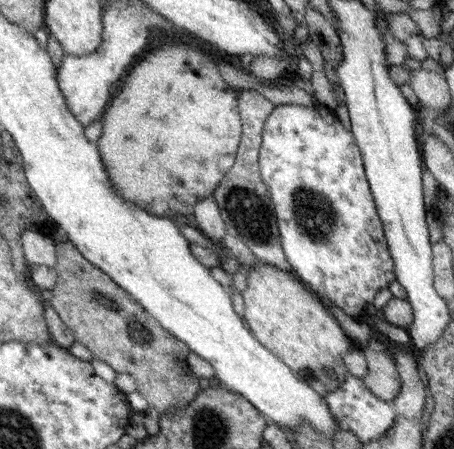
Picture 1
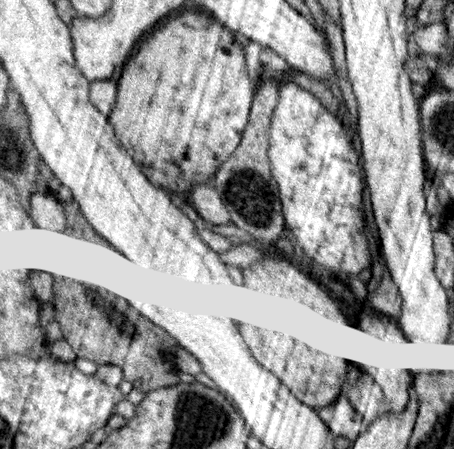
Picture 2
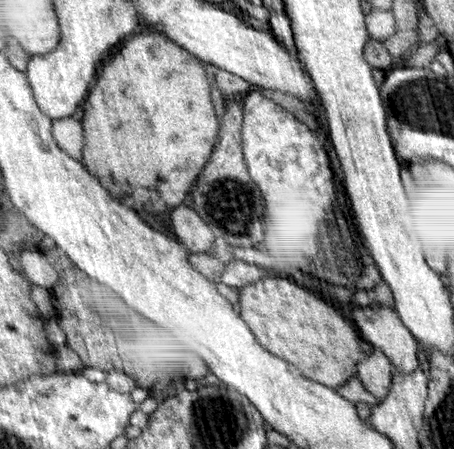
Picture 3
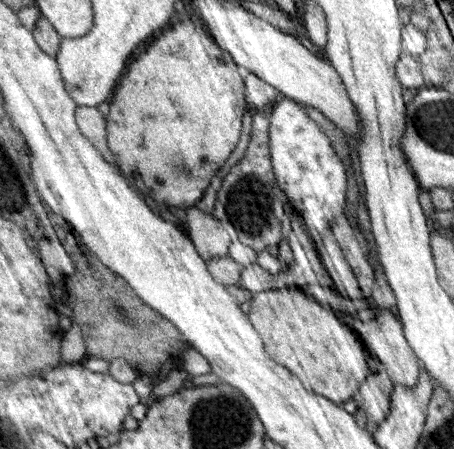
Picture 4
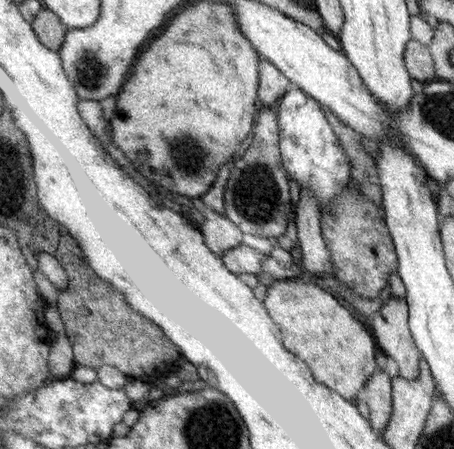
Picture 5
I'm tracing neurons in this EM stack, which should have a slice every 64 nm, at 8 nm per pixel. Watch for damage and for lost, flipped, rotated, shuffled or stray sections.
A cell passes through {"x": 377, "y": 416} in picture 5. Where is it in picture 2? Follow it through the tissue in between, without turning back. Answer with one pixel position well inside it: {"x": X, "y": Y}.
{"x": 365, "y": 397}

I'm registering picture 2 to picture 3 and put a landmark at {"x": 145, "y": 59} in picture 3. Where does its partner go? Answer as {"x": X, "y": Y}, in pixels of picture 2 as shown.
{"x": 189, "y": 35}

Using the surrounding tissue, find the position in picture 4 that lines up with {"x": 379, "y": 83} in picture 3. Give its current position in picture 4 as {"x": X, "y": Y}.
{"x": 408, "y": 101}

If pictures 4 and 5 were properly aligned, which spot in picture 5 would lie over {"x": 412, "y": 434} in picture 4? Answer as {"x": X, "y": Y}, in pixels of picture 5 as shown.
{"x": 414, "y": 432}

